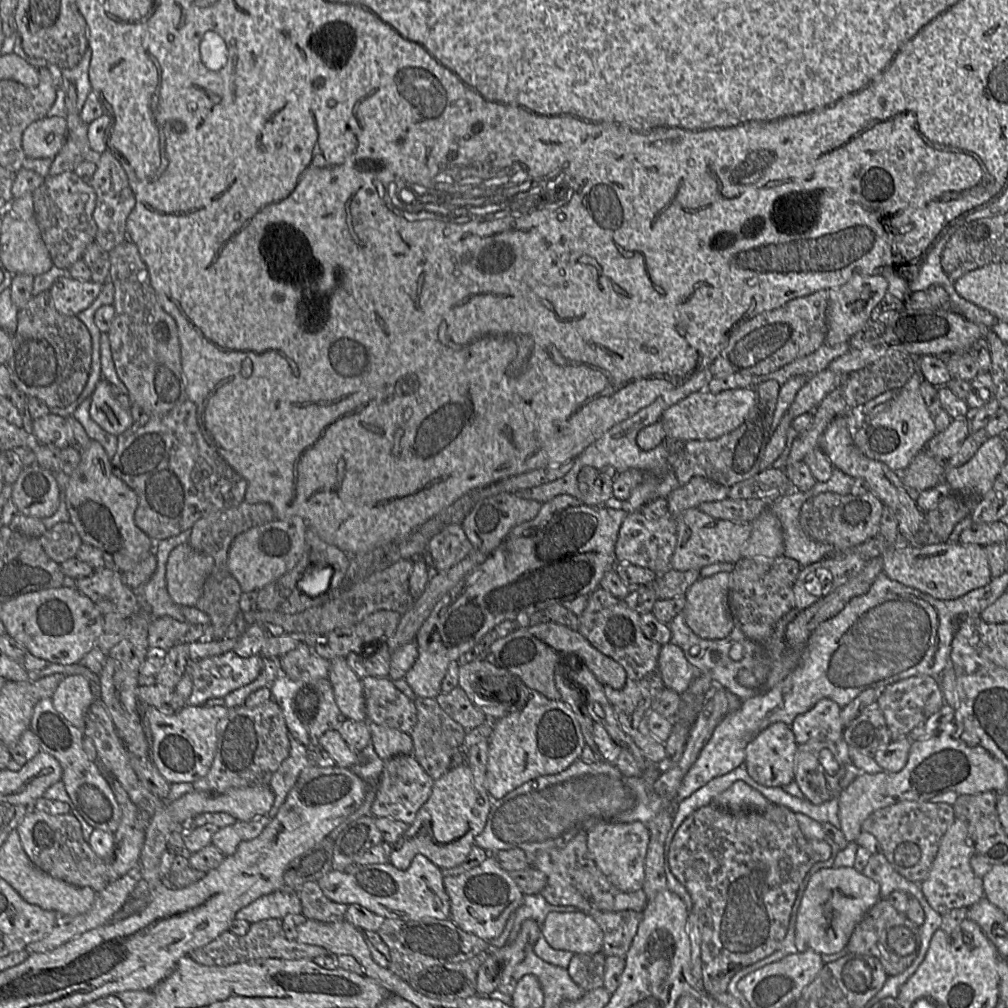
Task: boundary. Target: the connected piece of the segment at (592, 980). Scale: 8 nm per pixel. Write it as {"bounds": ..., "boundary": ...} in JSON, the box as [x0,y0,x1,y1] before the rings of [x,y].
{"bounds":[566,952,605,991],"boundary":[[[600,952],[594,954],[574,954],[566,968],[571,979],[584,991],[604,985],[605,956]]]}

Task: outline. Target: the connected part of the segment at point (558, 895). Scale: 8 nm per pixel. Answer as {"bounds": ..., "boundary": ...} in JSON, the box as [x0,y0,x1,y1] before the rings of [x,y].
{"bounds":[531,831,648,913],"boundary":[[[587,831],[579,832],[564,846],[537,852],[531,866],[545,875],[546,885],[541,894],[552,905],[574,906],[585,913],[624,910],[642,912],[648,901],[643,889],[634,892],[620,891],[600,871],[587,848]]]}

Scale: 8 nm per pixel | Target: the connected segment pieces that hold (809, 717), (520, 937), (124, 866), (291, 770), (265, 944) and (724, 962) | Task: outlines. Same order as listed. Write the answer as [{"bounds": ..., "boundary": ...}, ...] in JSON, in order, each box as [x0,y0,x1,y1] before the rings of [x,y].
[{"bounds":[791,698,842,744],"boundary":[[[823,698],[808,711],[793,720],[791,729],[795,740],[803,744],[810,740],[837,742],[842,739],[841,707],[829,698]]]},{"bounds":[477,919,540,996],"boundary":[[[528,919],[522,923],[515,940],[501,948],[489,950],[477,972],[477,995],[489,996],[504,981],[513,979],[515,967],[525,958],[527,951],[532,950],[540,937],[540,925]]]},{"bounds":[102,767,145,881],"boundary":[[[104,767],[102,774],[108,780],[122,812],[120,824],[114,834],[114,847],[107,859],[108,877],[114,881],[139,864],[144,844],[145,830],[140,829],[138,808],[132,803],[127,792]]]},{"bounds":[268,736,308,819],"boundary":[[[290,736],[289,756],[281,763],[271,777],[269,786],[275,795],[272,808],[268,812],[270,819],[278,813],[300,774],[308,767],[307,748]]]},{"bounds":[188,918,328,966],"boundary":[[[270,918],[251,924],[248,932],[242,936],[235,935],[229,930],[224,931],[208,944],[191,951],[188,956],[204,966],[227,966],[267,958],[286,960],[314,959],[319,955],[328,954],[327,949],[321,946],[304,944],[295,939],[288,939],[282,929],[281,920]]]},{"bounds":[669,804,830,995],"boundary":[[[773,804],[763,812],[732,812],[714,805],[689,815],[677,829],[669,847],[669,866],[692,898],[701,931],[702,982],[710,995],[727,993],[732,977],[743,968],[778,950],[788,931],[800,885],[812,866],[827,860],[830,845],[805,837],[795,813]]]}]

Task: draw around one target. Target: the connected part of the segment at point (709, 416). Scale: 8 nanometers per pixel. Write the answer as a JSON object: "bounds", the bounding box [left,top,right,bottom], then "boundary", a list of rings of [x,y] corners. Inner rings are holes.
{"bounds":[659,387,754,441],"boundary":[[[753,387],[728,389],[719,393],[711,393],[704,389],[690,394],[669,407],[663,412],[659,421],[662,421],[666,439],[676,441],[713,440],[738,428],[754,406],[754,400]]]}

